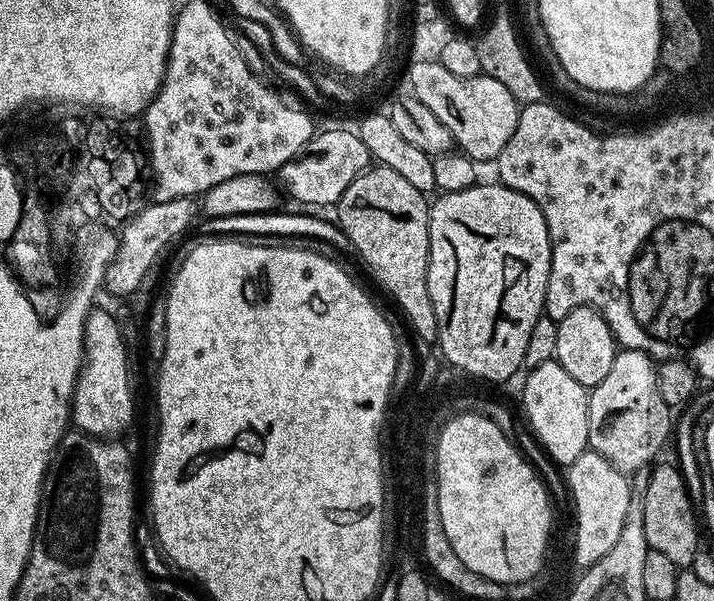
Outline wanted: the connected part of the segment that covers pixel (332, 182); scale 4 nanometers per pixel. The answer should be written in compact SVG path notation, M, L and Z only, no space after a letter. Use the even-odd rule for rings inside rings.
M328 128L325 130L325 132L323 129L317 131L316 135L313 136L312 141L310 141L309 144L306 145L306 147L304 147L304 151L301 152L300 155L295 156L293 160L291 160L290 162L286 162L280 168L278 173L278 184L279 187L283 189L285 193L287 193L286 191L288 191L289 194L292 195L293 198L296 199L298 203L300 203L297 205L308 206L304 204L329 204L329 206L335 206L339 204L340 199L342 198L342 194L346 190L346 186L350 186L350 182L354 182L354 178L358 178L361 174L363 174L366 171L366 169L369 167L369 164L370 164L370 157L368 151L366 150L366 146L362 146L362 138L355 131L353 131L353 129L352 132L348 128Z

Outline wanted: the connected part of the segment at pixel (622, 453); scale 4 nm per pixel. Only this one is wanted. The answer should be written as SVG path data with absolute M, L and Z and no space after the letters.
M617 351L606 378L589 391L588 447L620 473L635 474L647 469L672 432L674 412L658 390L657 367L657 361L645 352Z

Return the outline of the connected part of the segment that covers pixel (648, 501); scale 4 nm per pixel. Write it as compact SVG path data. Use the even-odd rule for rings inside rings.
M659 464L651 469L648 485L642 494L646 542L651 551L666 554L666 558L670 558L670 562L674 562L677 566L688 566L698 551L696 545L698 516L697 513L696 516L692 513L694 500L688 497L683 474L672 464Z

